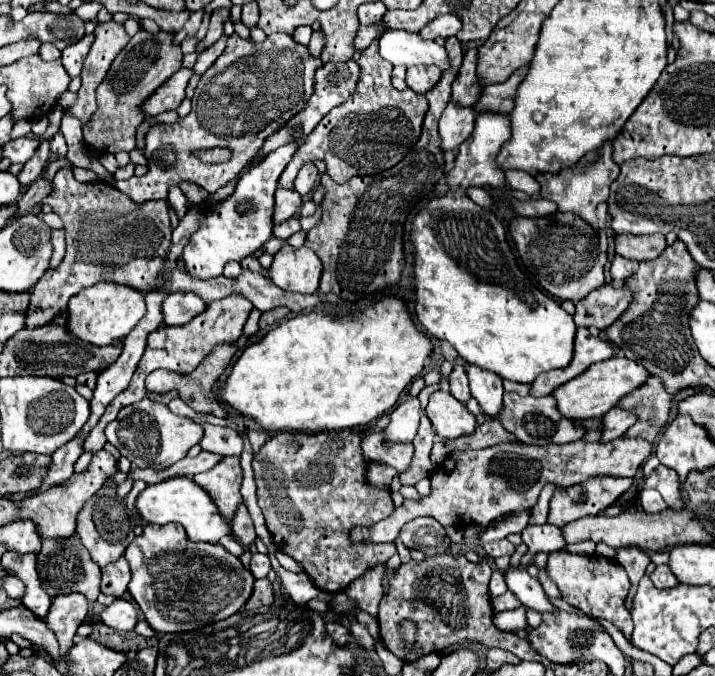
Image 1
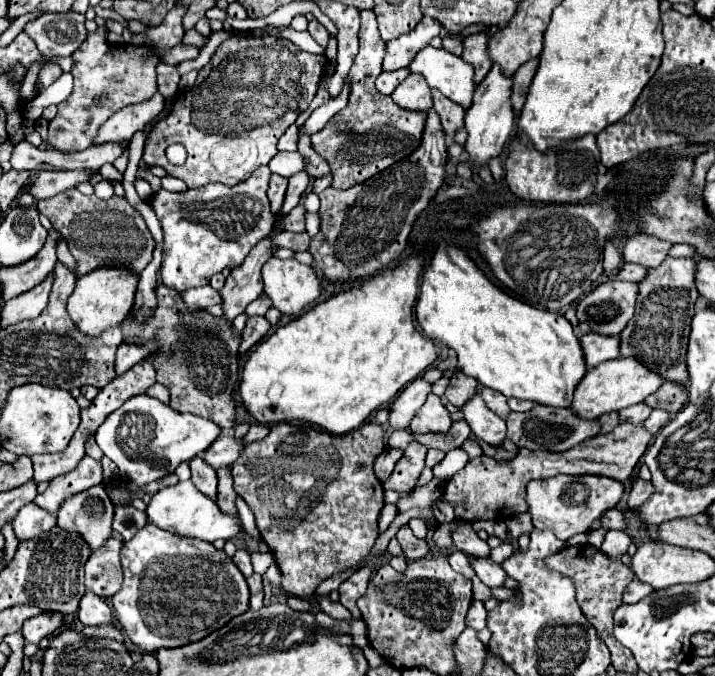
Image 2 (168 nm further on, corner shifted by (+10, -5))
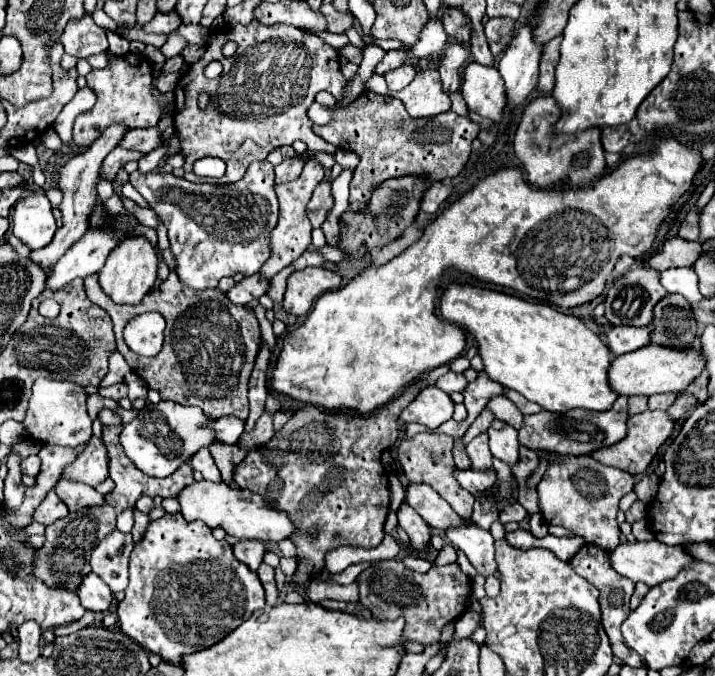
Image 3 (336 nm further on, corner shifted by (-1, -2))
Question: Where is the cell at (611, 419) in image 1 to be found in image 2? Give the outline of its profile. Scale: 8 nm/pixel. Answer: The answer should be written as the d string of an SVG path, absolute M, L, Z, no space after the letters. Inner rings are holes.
M644 402L636 404L636 406L628 406L624 410L620 410L620 422L630 422L630 424L642 424L648 416L650 416L652 408L646 406Z

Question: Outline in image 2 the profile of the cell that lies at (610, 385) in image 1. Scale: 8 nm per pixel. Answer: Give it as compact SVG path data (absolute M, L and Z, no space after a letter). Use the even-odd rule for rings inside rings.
M636 358L608 360L596 368L588 370L588 374L584 376L584 380L578 384L578 388L574 392L574 400L572 400L570 408L574 412L578 412L580 418L598 418L606 412L622 410L626 406L644 402L644 398L654 394L662 384L664 384L664 378L660 378L660 374L644 368L644 364L636 362Z

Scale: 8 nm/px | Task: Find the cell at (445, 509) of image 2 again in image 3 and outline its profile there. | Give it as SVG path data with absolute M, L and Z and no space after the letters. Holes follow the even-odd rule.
M421 433L421 435L415 435L413 439L405 439L401 437L401 445L397 449L397 461L401 463L403 467L403 475L409 479L409 483L427 483L429 487L433 487L463 519L469 519L471 517L471 511L473 511L473 503L475 503L475 497L461 489L461 485L455 481L453 477L453 455L451 455L451 449L453 449L453 437L447 437L447 435L429 435L429 433Z

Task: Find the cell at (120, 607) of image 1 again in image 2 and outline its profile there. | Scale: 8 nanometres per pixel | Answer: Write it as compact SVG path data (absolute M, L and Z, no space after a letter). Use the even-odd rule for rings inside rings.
M86 590L86 594L80 600L76 614L84 626L100 626L100 624L112 622L110 606L102 598L98 598L92 590Z

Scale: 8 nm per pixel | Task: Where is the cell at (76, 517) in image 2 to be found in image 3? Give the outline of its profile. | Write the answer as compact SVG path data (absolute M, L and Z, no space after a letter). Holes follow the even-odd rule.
M61 479L55 485L55 493L61 497L61 501L69 507L71 513L77 513L87 507L103 507L105 505L105 495L95 491L93 487L85 483L69 483Z

